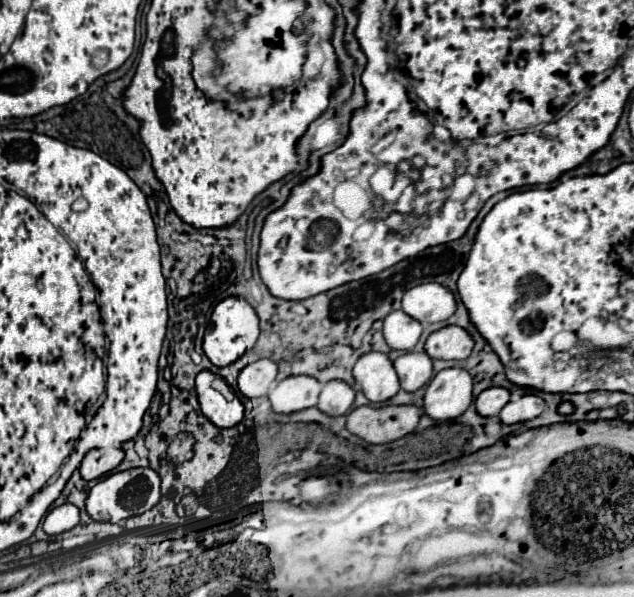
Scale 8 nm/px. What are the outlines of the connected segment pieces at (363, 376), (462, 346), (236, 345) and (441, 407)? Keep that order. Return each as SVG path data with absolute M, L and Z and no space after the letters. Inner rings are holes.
M379 351L365 353L357 359L353 377L357 383L361 383L365 397L373 403L383 403L401 389L393 361Z
M447 325L429 335L425 353L431 359L465 359L475 347L473 337L459 325Z
M227 297L213 309L209 327L203 337L203 351L215 367L225 367L237 361L247 349L251 349L257 337L259 337L259 319L253 307L241 297Z
M465 369L439 371L425 391L425 413L437 421L449 421L467 411L473 401L473 379Z

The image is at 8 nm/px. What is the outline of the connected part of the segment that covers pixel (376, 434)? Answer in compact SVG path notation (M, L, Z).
M383 405L383 407L357 407L347 417L347 429L369 441L389 443L415 431L421 409L415 405Z

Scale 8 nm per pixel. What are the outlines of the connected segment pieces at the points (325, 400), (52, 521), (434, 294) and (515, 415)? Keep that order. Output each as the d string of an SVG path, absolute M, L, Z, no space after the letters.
M333 379L323 385L317 409L327 415L345 415L355 401L355 389L341 379Z
M69 505L69 507L55 507L47 513L43 521L43 531L47 535L59 535L63 531L73 529L79 523L79 509Z
M423 283L405 293L401 309L421 323L435 323L449 319L457 311L457 301L445 285Z
M523 395L517 401L509 401L501 409L499 419L503 423L507 423L507 425L511 425L511 423L523 423L523 421L529 421L529 419L541 415L543 409L545 409L545 401L539 395Z

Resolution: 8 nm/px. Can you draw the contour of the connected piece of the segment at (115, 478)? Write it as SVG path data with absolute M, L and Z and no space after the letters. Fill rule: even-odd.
M135 467L135 469L121 471L121 473L111 473L109 477L101 479L95 487L89 489L89 495L85 501L87 513L95 521L109 521L109 523L119 523L121 519L141 515L157 505L157 501L161 497L159 483L161 483L159 475L147 467L145 469Z

